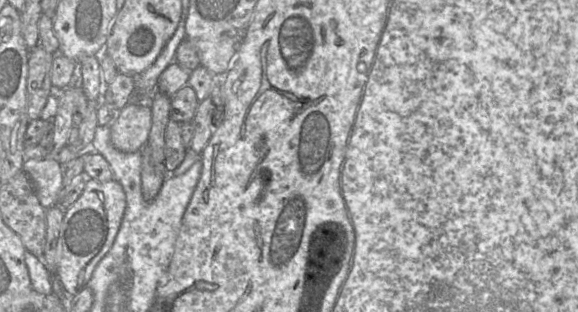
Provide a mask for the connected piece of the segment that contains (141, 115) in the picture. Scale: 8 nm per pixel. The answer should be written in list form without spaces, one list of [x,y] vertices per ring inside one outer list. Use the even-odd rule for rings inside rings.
[[[131,101],[119,111],[110,127],[112,145],[125,153],[139,152],[147,143],[152,126],[152,112],[148,104]]]

